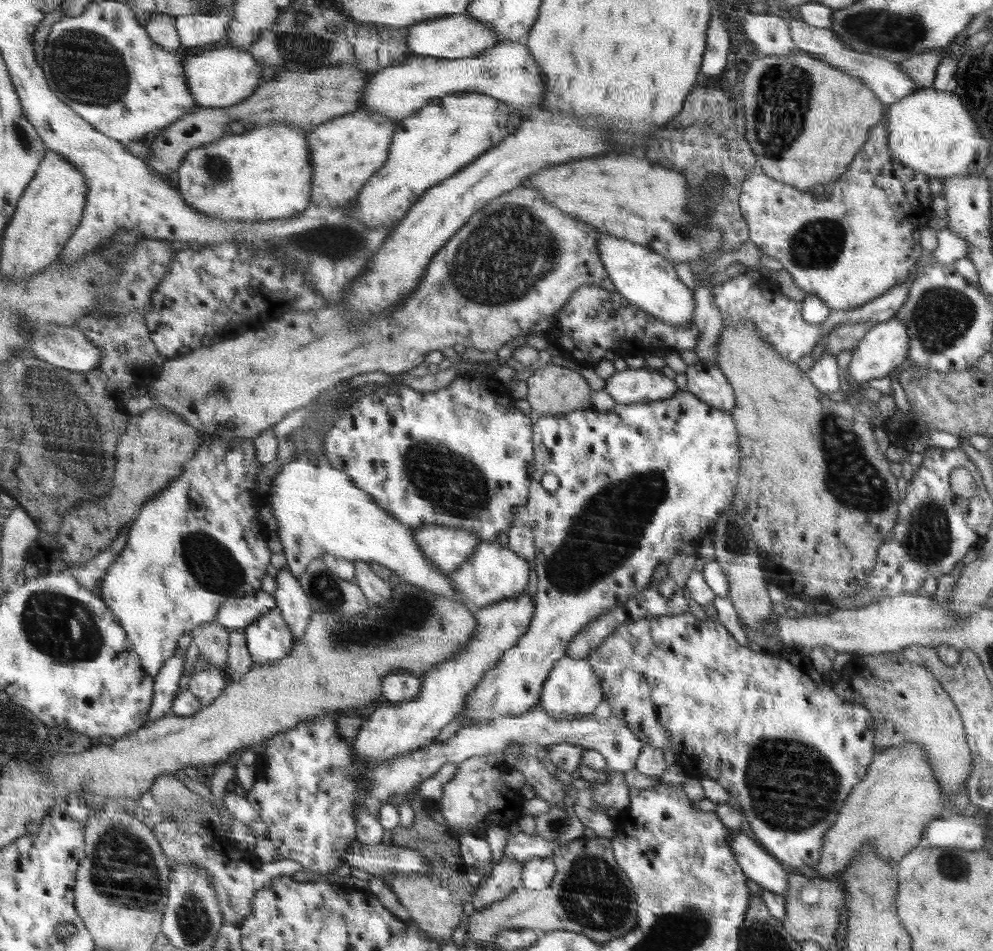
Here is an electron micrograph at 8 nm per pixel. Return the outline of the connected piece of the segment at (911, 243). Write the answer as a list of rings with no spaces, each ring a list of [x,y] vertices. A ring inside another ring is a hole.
[[[883,113],[881,121],[871,129],[871,134],[866,145],[863,146],[861,152],[854,158],[849,168],[834,183],[832,194],[826,200],[824,198],[821,200],[820,198],[814,198],[812,192],[805,193],[804,191],[792,188],[792,186],[788,186],[788,184],[782,184],[782,182],[778,182],[774,178],[769,178],[768,175],[760,171],[750,174],[744,183],[740,196],[740,207],[750,229],[751,241],[761,250],[762,254],[779,260],[784,270],[792,276],[800,290],[804,290],[805,294],[819,296],[832,311],[854,310],[866,302],[873,300],[873,298],[881,296],[881,294],[902,284],[909,278],[911,269],[925,253],[922,248],[922,242],[918,242],[918,230],[921,231],[924,227],[930,226],[930,220],[934,217],[933,208],[930,208],[930,202],[933,202],[932,196],[930,196],[930,190],[926,186],[928,184],[928,176],[904,166],[899,160],[894,160],[893,155],[889,153],[888,142],[889,130],[887,130],[887,120],[885,113]]]

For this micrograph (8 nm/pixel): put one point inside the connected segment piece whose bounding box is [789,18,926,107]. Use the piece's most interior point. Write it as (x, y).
(887, 79)

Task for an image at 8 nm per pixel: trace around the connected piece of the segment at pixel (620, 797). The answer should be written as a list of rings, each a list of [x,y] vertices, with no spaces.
[[[614,770],[608,771],[612,779],[604,783],[591,782],[594,784],[591,797],[599,804],[599,810],[606,810],[610,807],[625,810],[632,801],[632,789],[624,780],[624,773]]]

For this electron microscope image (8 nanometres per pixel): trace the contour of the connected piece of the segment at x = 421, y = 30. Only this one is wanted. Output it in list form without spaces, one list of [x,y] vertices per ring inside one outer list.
[[[465,12],[453,14],[430,21],[422,21],[408,28],[406,45],[414,55],[430,56],[434,58],[459,59],[479,55],[486,49],[493,49],[502,41],[498,39],[498,32],[484,26],[479,20],[472,18]]]

